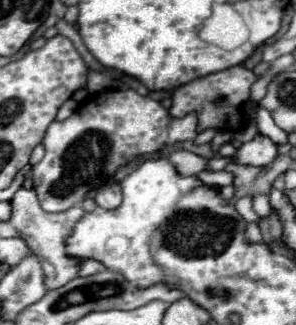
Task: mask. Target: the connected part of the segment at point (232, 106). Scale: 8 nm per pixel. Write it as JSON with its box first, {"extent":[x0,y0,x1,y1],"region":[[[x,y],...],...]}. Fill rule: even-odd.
{"extent":[171,67,255,131],"region":[[[231,67],[219,73],[211,73],[207,77],[199,77],[193,79],[185,85],[181,85],[179,89],[175,89],[173,93],[173,107],[171,107],[171,115],[173,117],[181,117],[185,113],[197,111],[199,115],[199,131],[209,129],[209,127],[217,127],[217,129],[227,129],[227,131],[239,131],[243,127],[243,117],[239,113],[241,105],[249,99],[249,89],[255,83],[255,75],[253,71],[245,69],[245,67]]]}

